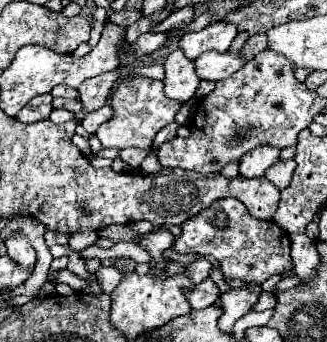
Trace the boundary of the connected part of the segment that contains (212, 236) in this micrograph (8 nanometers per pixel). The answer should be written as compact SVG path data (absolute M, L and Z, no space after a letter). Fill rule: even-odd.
M223 199L215 201L207 213L199 217L187 219L181 225L181 235L173 243L173 251L177 253L199 253L199 255L213 255L225 279L241 279L245 283L263 283L273 275L285 275L293 271L293 261L289 257L289 233L283 231L275 221L255 219L247 213L245 205L237 199ZM215 213L225 213L227 221L225 227L213 225Z

